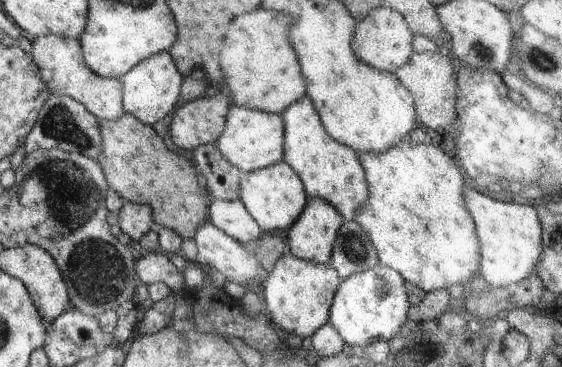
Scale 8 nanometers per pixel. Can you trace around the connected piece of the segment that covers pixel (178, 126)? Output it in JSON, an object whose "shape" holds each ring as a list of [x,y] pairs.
{"shape":[[[222,87],[210,97],[198,97],[180,104],[173,112],[170,124],[171,140],[184,150],[215,143],[223,131],[230,96]]]}

